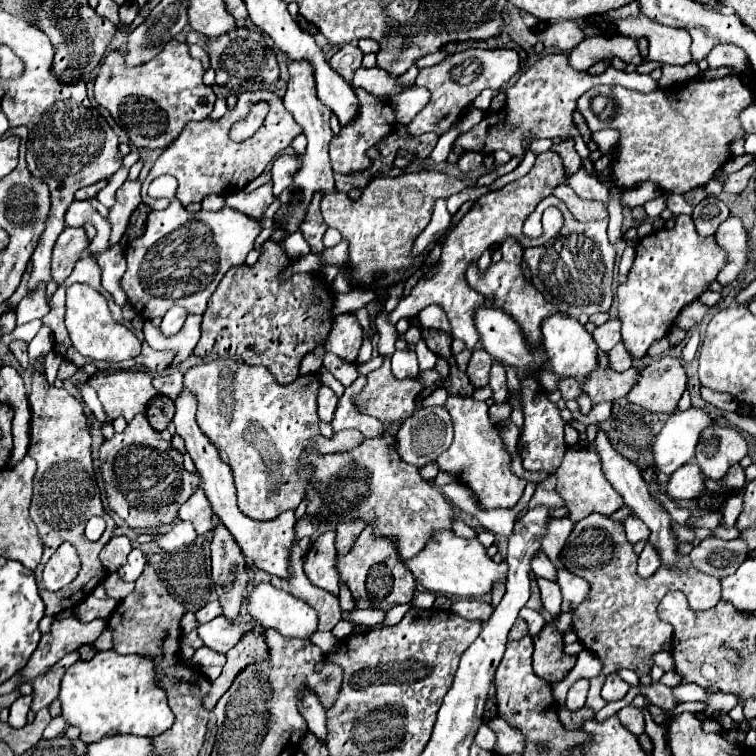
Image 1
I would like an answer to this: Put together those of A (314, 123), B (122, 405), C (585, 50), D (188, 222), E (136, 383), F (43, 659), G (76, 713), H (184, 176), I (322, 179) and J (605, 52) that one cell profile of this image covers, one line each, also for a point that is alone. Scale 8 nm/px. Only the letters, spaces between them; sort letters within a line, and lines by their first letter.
A I
B E
C J
D
F
G
H

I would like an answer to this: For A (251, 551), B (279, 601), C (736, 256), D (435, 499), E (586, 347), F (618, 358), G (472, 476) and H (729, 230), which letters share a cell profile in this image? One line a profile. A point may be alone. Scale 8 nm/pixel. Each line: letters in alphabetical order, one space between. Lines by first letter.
A
B
C H
D
E
F
G

